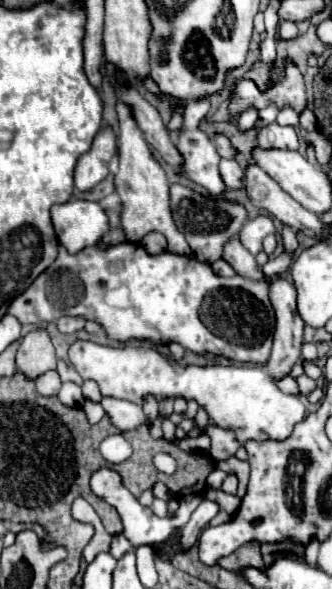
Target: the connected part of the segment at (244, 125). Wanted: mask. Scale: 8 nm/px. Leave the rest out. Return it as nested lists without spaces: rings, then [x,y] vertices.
[[[247,110],[247,112],[243,112],[241,118],[237,120],[237,128],[239,128],[241,132],[247,132],[247,130],[251,130],[251,128],[255,126],[255,122],[257,122],[257,110]]]

